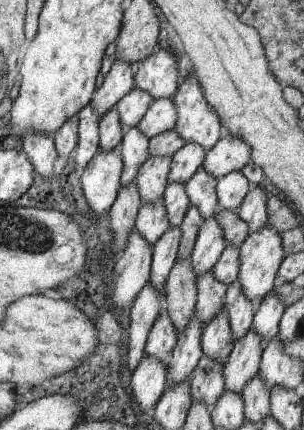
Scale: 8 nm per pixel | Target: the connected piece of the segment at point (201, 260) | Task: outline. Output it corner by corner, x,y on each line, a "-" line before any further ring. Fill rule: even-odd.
214,217
208,218
201,225
192,255
189,258
196,278
213,271
213,267
218,263
226,248
223,231

